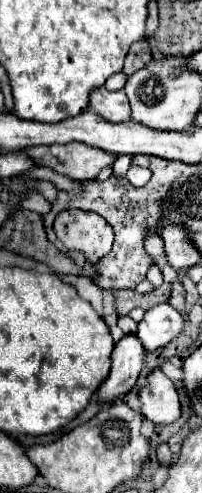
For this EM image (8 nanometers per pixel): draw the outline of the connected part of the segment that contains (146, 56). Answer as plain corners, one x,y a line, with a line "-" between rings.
141,39
135,45
131,45
131,49
129,49
127,57
125,57
125,69
123,71
127,75
131,75
131,73
143,69
143,65
147,65
147,61
151,61
151,49
149,49
147,41

